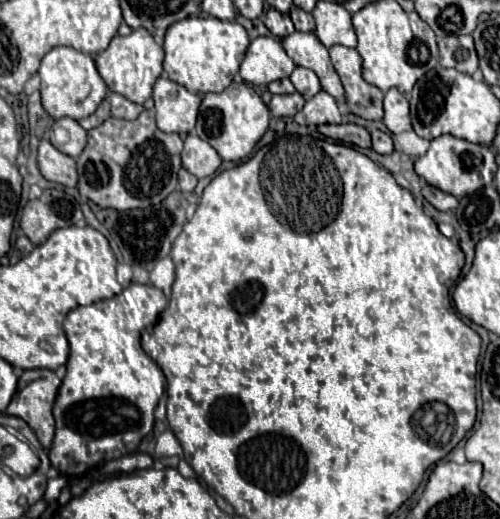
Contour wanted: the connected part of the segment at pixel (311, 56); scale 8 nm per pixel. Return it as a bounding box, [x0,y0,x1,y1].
[282,32,346,104]

